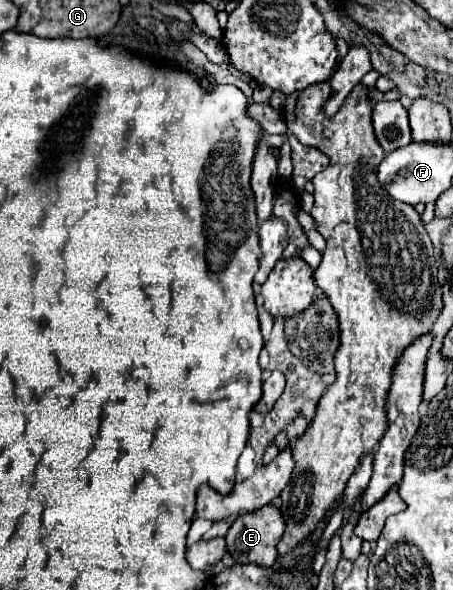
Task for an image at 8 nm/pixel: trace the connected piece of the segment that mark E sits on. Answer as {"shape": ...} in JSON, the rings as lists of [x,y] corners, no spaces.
{"shape":[[[265,506],[257,510],[257,514],[241,514],[237,520],[231,524],[227,532],[227,552],[237,564],[257,564],[261,568],[271,568],[275,558],[277,558],[277,542],[285,532],[285,520],[275,506]]]}

